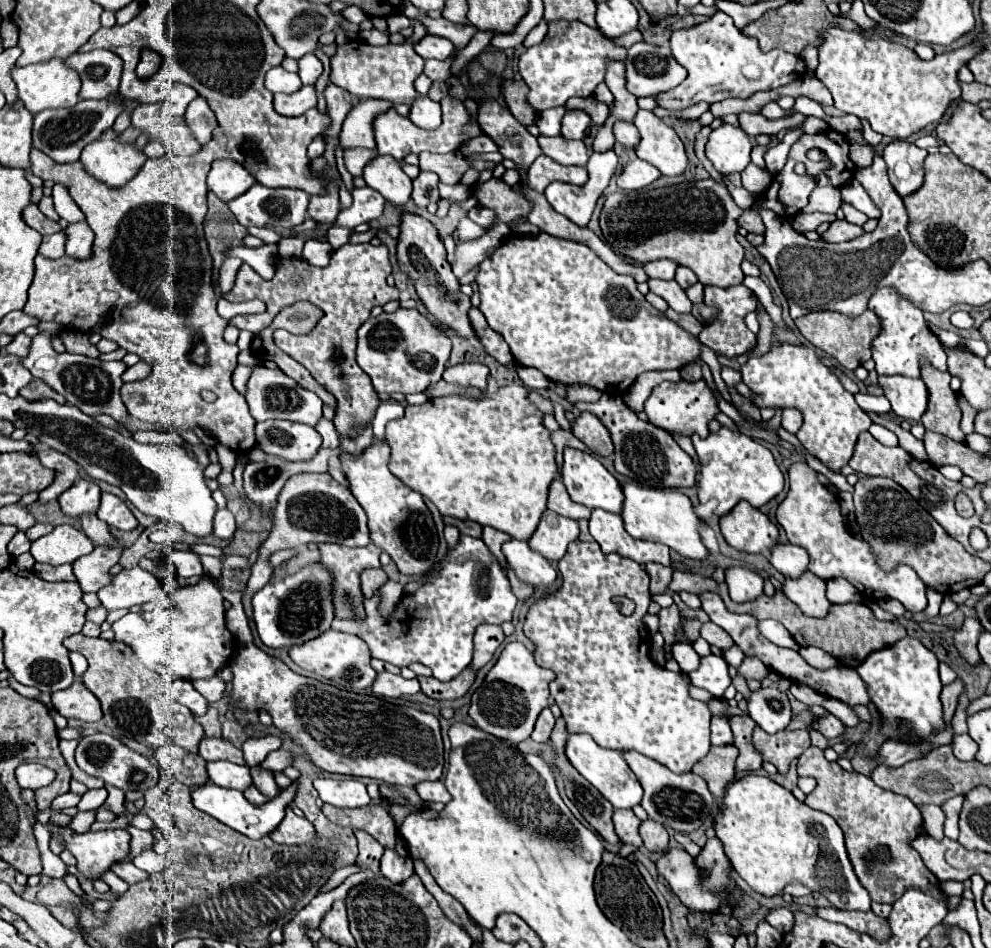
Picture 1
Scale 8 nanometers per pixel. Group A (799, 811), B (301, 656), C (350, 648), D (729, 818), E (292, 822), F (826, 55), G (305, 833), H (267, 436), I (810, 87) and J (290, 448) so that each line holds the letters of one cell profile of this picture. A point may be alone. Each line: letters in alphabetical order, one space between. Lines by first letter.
A D
B C
E G
F
H J
I

